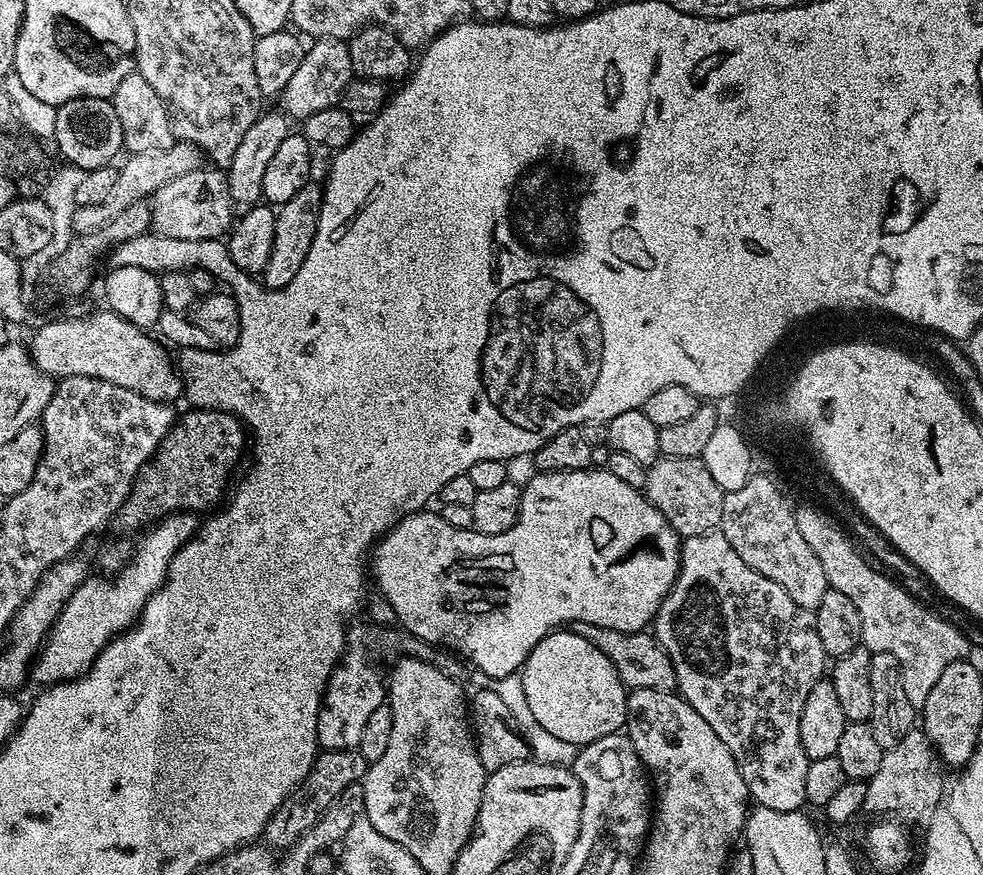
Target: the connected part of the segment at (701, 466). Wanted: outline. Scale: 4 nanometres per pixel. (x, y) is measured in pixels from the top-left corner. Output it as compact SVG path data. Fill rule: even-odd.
M661 456L647 465L647 470L642 491L680 537L701 536L719 529L725 492L714 482L710 470L706 470L704 459Z

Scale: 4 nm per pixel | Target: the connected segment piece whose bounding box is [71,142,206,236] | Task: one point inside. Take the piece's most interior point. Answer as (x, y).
(141, 176)

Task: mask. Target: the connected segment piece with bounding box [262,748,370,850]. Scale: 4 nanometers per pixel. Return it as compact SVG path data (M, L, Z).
M329 748L321 751L310 766L310 770L299 788L295 788L282 802L282 806L278 806L276 813L268 819L268 825L264 827L262 833L263 843L272 850L277 850L276 848L291 849L293 844L297 844L301 837L322 819L324 811L339 798L342 790L346 790L346 786L359 784L365 779L364 771L369 771L369 768L368 761L362 758L359 750Z

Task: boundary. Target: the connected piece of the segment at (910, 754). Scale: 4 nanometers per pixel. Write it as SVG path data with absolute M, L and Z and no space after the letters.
M913 728L909 731L897 746L889 748L885 751L882 763L878 766L878 773L867 781L867 794L864 806L876 808L876 810L890 810L890 808L898 808L898 810L914 810L920 812L924 808L928 808L932 802L940 800L944 797L946 790L946 780L944 784L944 764L937 754L935 748L924 735L923 731Z

